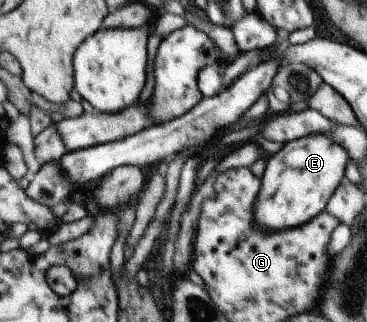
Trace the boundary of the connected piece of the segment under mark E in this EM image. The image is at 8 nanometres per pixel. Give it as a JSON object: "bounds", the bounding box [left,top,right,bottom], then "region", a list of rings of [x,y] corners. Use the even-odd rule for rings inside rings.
{"bounds":[254,134,350,234],"region":[[[312,134],[287,142],[276,154],[267,157],[257,216],[254,217],[258,227],[267,234],[285,232],[309,224],[324,213],[331,197],[341,186],[350,159],[346,147],[335,142],[330,134]]]}

